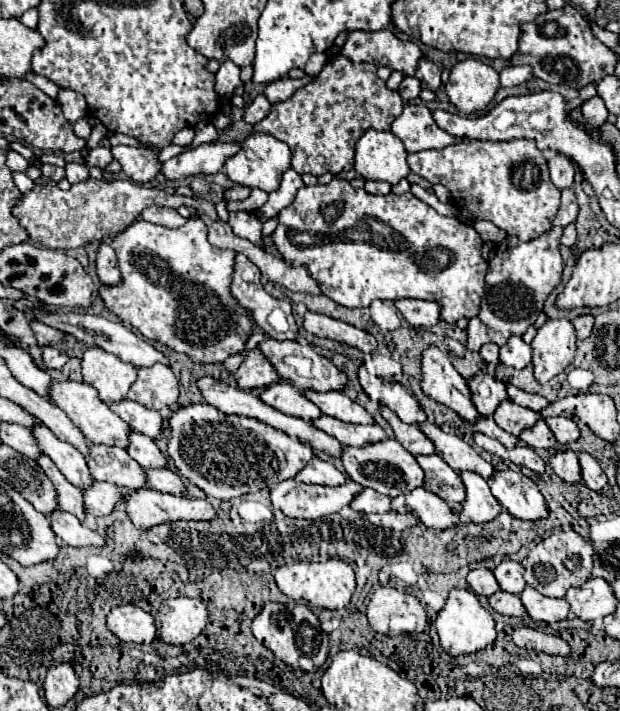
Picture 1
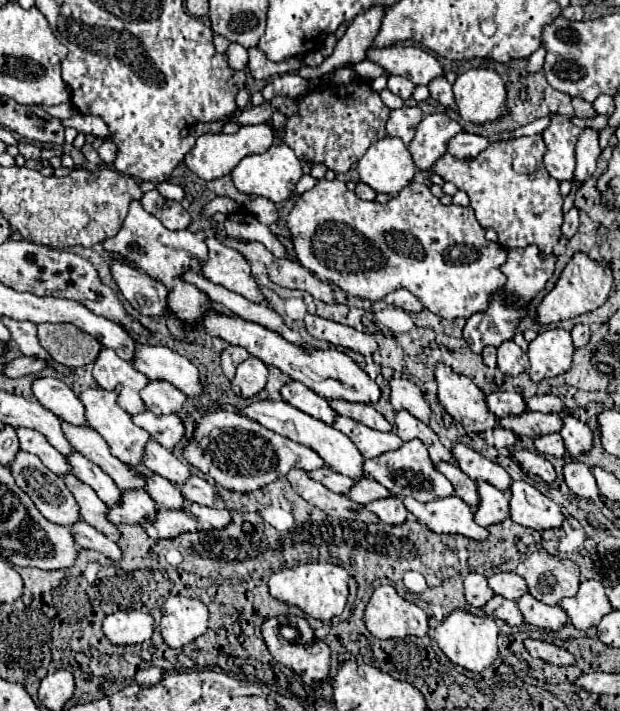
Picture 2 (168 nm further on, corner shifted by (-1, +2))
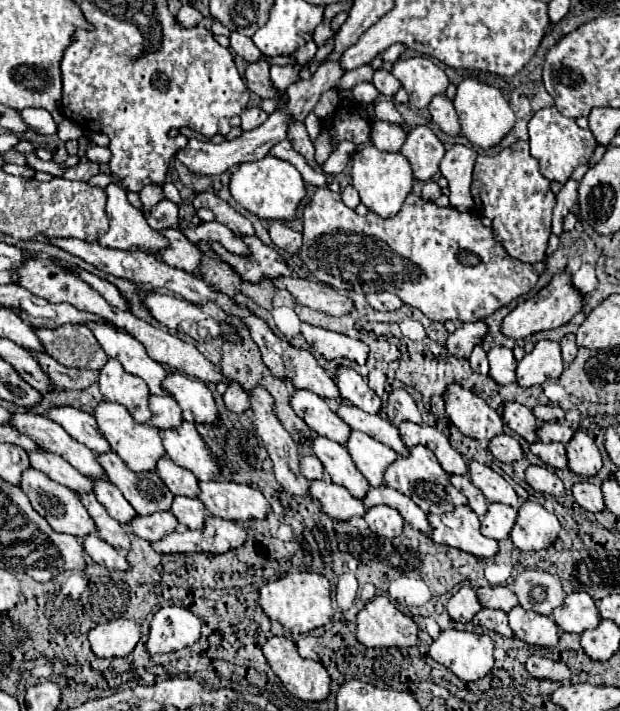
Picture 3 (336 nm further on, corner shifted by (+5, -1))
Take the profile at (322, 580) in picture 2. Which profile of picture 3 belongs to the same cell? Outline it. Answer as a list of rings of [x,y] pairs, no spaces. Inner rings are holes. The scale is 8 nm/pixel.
[[[288,573],[286,577],[260,589],[260,607],[272,621],[278,621],[292,633],[312,631],[330,623],[334,615],[330,601],[330,581],[318,573]]]

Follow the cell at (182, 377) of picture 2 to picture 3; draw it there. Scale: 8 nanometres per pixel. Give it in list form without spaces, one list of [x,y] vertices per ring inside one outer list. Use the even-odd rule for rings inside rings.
[[[170,371],[162,385],[172,393],[172,397],[182,407],[182,417],[186,421],[206,425],[214,425],[218,421],[220,413],[216,409],[214,397],[202,381],[182,375],[178,371]]]

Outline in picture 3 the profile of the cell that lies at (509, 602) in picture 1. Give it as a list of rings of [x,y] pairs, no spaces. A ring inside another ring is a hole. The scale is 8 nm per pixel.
[[[480,609],[474,615],[472,623],[480,625],[484,629],[496,631],[502,637],[512,637],[512,631],[510,631],[510,625],[508,625],[508,617],[506,617],[504,611],[498,611],[498,609]]]

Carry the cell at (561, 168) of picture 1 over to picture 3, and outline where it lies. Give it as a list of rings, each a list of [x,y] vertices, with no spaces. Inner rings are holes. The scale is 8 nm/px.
[[[556,107],[536,111],[528,123],[528,133],[530,133],[530,153],[540,163],[542,175],[546,175],[546,179],[550,181],[556,179],[560,183],[566,183],[572,171],[578,165],[588,163],[590,155],[596,149],[596,139],[590,133],[590,129],[580,129],[574,119],[564,117]]]

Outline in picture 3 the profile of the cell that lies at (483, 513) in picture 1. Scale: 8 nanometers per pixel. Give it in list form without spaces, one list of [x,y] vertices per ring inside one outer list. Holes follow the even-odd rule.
[[[490,503],[488,513],[480,519],[482,521],[482,535],[502,541],[510,537],[510,531],[516,523],[518,511],[514,507],[502,505],[502,503]]]

